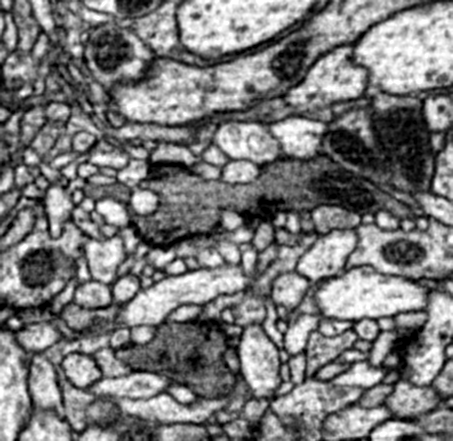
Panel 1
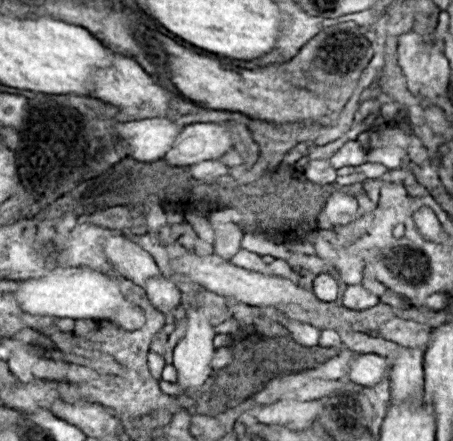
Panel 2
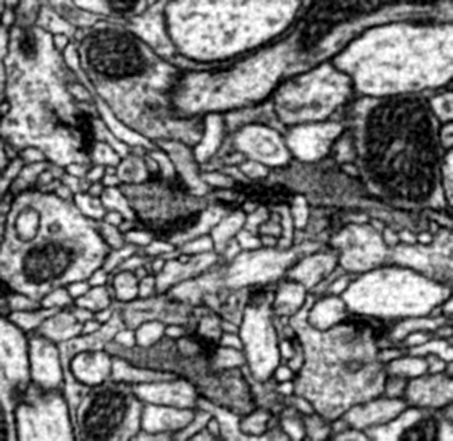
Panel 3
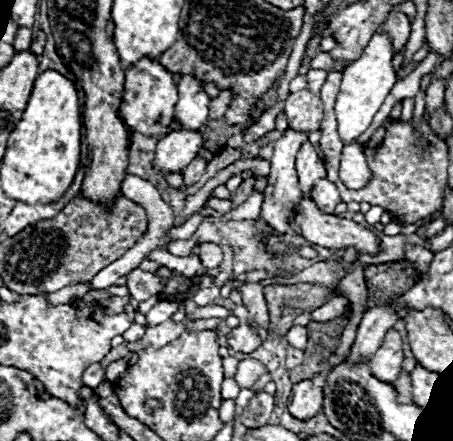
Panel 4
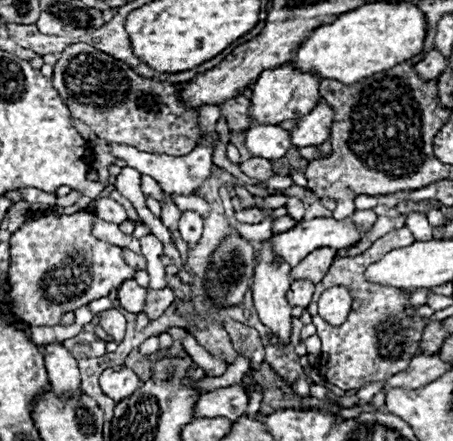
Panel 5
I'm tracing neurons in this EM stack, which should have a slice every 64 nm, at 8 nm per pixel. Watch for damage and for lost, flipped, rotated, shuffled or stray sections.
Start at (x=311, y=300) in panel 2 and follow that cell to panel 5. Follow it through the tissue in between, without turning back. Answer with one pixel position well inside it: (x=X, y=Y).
(x=309, y=236)

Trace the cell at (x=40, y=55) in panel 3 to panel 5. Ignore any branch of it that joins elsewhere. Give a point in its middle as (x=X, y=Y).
(x=37, y=146)

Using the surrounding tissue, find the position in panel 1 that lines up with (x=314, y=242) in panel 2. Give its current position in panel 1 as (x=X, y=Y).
(x=138, y=242)

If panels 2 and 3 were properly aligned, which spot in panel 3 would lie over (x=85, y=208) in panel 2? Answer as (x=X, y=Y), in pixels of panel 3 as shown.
(x=367, y=208)

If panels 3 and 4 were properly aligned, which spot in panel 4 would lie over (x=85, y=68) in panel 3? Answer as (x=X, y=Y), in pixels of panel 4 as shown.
(x=30, y=289)

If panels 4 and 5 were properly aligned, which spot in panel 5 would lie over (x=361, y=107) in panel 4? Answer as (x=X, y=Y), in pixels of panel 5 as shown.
(x=395, y=273)

